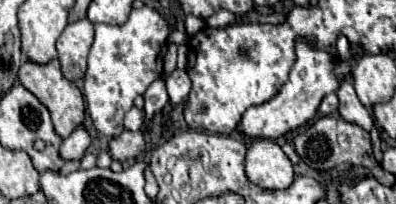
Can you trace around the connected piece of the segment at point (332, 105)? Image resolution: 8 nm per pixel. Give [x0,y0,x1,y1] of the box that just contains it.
[320,93,338,115]

